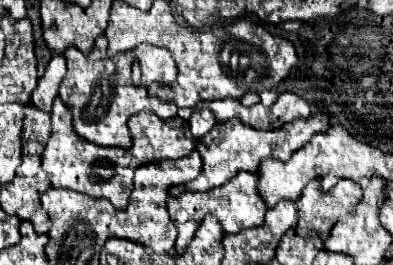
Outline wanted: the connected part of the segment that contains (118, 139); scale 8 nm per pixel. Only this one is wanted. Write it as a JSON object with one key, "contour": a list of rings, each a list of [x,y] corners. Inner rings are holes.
{"contour":[[[104,35],[96,39],[92,53],[84,55],[80,49],[68,47],[64,51],[64,57],[68,61],[68,73],[60,85],[60,97],[70,107],[72,117],[74,117],[74,127],[76,127],[76,133],[80,133],[80,137],[84,137],[96,145],[104,145],[104,147],[112,147],[112,145],[128,147],[130,131],[128,131],[126,121],[132,115],[136,115],[140,111],[152,111],[162,119],[176,117],[176,111],[178,111],[176,105],[146,97],[148,81],[166,83],[166,81],[172,81],[172,77],[176,75],[176,67],[174,67],[176,63],[166,49],[154,47],[154,65],[152,65],[152,53],[150,53],[150,75],[144,75],[146,81],[140,87],[136,87],[130,79],[132,57],[128,53],[116,55],[116,57],[106,57],[106,37]],[[152,67],[154,67],[154,75],[152,75]],[[166,67],[168,67],[168,75],[170,75],[168,79],[166,79]]]}

